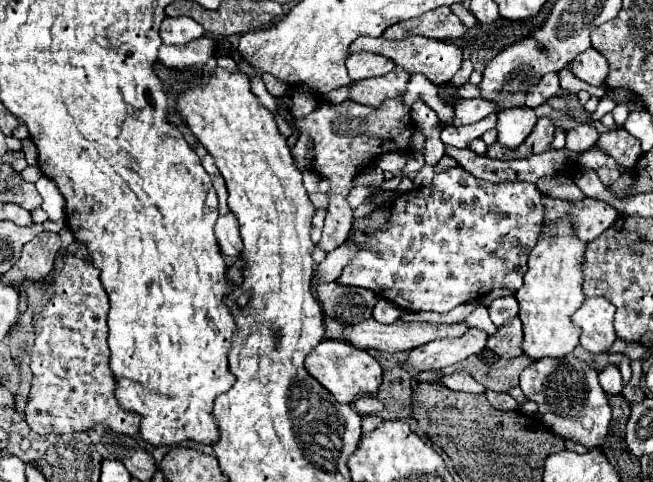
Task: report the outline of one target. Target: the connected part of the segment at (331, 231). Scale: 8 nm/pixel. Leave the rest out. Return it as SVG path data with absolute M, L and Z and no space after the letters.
M351 99L335 105L329 101L319 101L317 107L301 117L293 119L295 129L309 131L311 139L315 141L315 161L313 169L329 179L331 183L331 203L327 207L327 219L323 227L323 237L319 241L319 247L325 251L333 251L337 245L341 245L349 229L353 225L353 211L347 205L347 193L351 187L353 177L363 169L367 163L375 161L381 153L387 151L409 151L409 139L413 135L413 121L409 115L409 107L401 103L401 99L389 99L381 107L367 107L361 103L355 103Z

